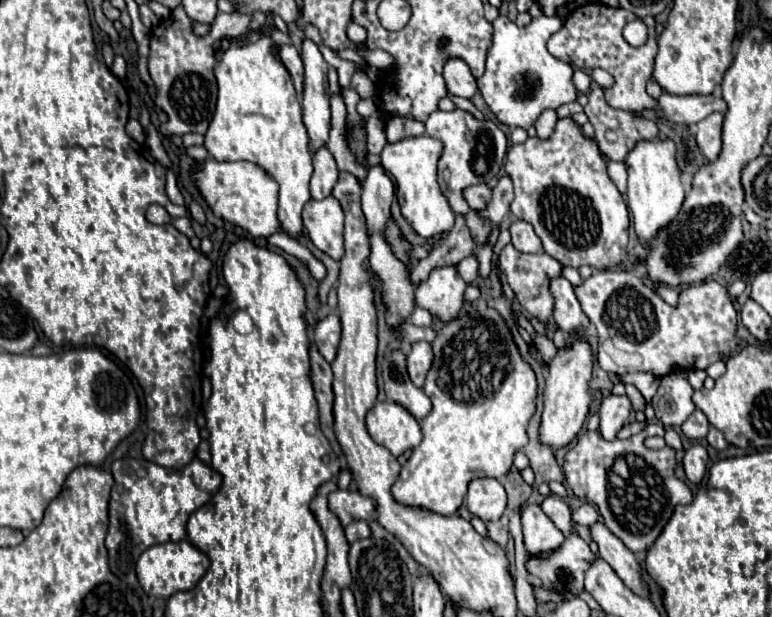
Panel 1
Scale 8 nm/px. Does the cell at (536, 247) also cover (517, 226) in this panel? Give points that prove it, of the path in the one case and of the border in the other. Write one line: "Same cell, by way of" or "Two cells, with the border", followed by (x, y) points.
Same cell, by way of (524, 236)

